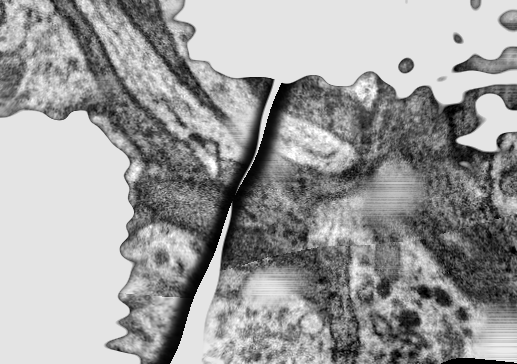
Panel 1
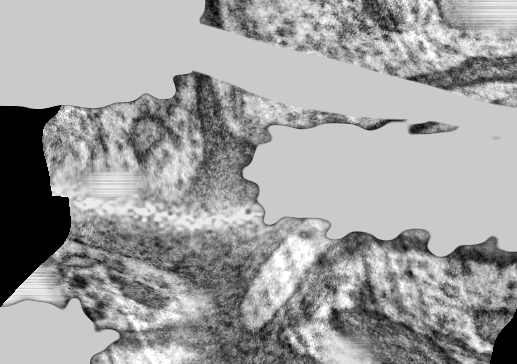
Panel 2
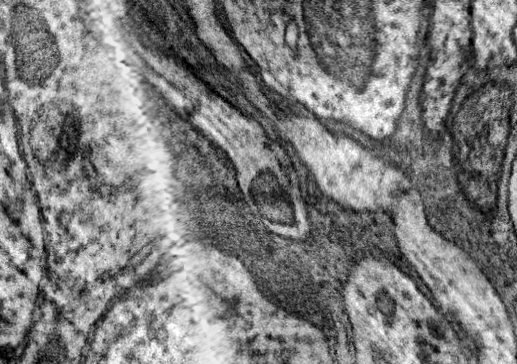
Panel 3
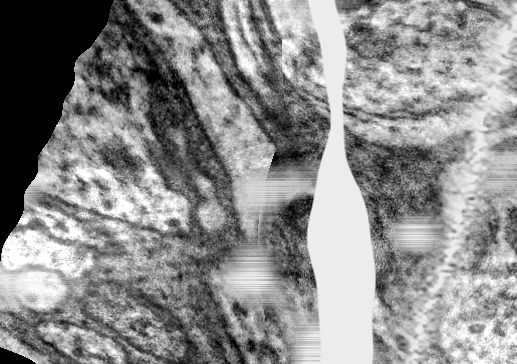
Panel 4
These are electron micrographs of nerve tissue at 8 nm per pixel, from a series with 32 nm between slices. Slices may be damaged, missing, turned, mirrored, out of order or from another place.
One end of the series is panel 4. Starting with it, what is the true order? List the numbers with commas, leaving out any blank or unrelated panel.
4, 1, 2, 3

